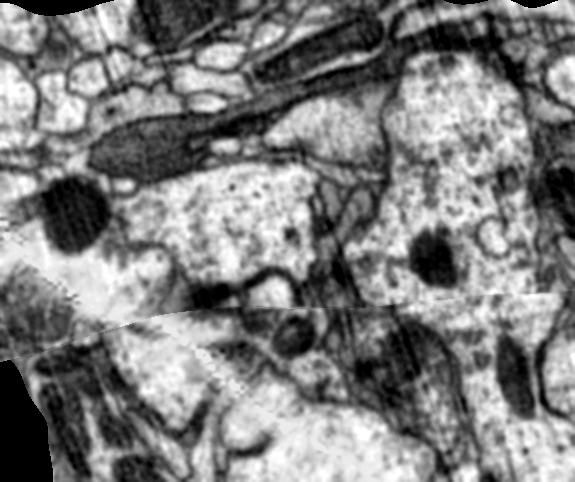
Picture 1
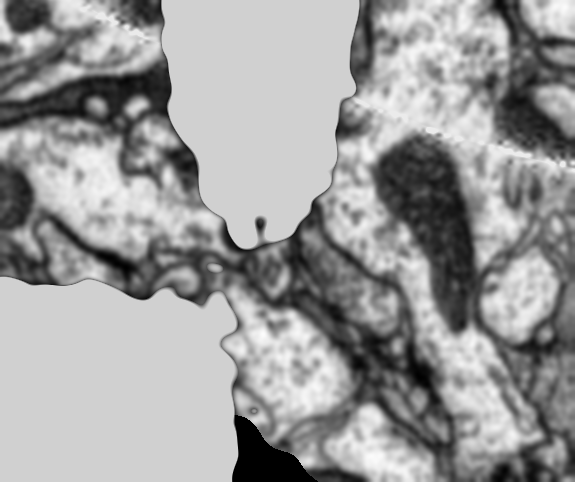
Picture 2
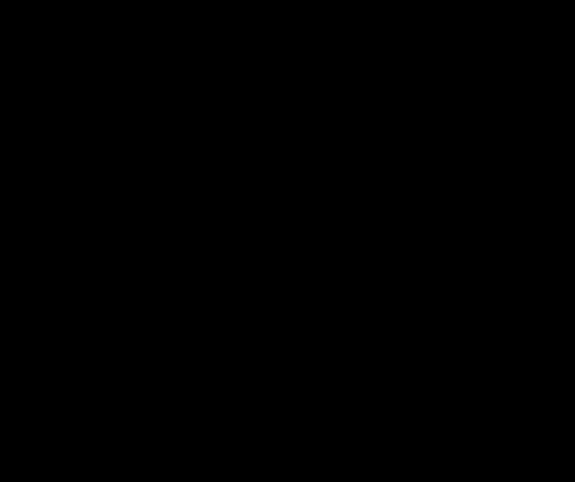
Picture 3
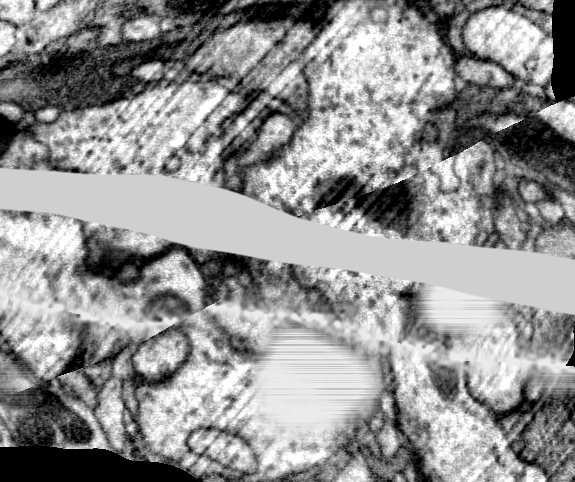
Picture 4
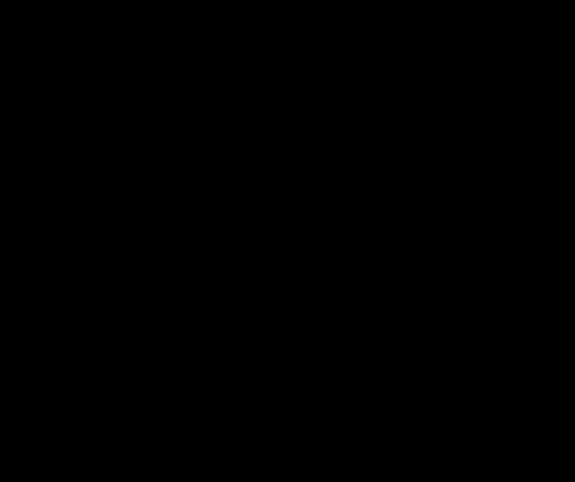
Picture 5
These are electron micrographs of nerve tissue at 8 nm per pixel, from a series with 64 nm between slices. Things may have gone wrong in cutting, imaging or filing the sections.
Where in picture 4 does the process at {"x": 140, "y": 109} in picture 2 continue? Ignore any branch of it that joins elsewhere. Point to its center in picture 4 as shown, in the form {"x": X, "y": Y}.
{"x": 49, "y": 114}

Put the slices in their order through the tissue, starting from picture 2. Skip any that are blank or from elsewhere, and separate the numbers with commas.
2, 4, 1

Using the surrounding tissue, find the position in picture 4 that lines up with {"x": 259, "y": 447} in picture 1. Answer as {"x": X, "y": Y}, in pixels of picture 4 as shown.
{"x": 168, "y": 386}

